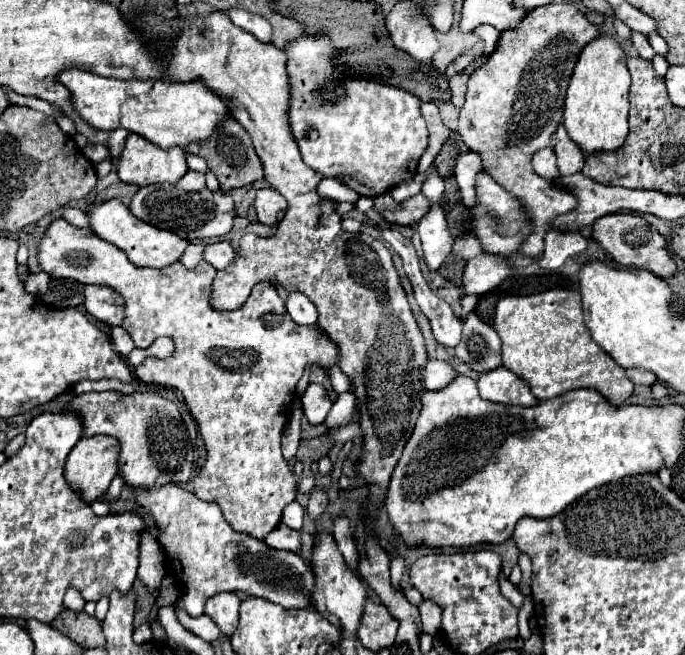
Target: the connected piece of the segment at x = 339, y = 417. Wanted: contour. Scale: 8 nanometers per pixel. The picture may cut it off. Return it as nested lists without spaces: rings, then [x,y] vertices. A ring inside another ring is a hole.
[[[341,393],[341,395],[337,397],[333,409],[329,411],[325,425],[327,425],[327,427],[345,425],[345,421],[351,419],[353,409],[355,409],[355,397],[353,397],[353,393]]]

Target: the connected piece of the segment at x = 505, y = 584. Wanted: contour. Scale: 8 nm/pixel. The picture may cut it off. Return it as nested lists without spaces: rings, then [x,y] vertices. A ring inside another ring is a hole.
[[[501,573],[499,579],[501,593],[509,599],[515,607],[520,609],[523,604],[524,596],[521,594],[517,586],[513,585],[505,578],[503,573]]]

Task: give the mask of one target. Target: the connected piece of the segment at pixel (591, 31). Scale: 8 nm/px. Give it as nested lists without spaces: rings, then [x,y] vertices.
[[[551,3],[551,5],[537,7],[529,11],[515,29],[501,33],[497,49],[469,77],[467,97],[461,107],[461,117],[459,117],[459,133],[463,137],[463,143],[481,157],[483,169],[489,173],[489,177],[521,201],[525,219],[531,223],[531,233],[523,239],[521,249],[517,251],[519,255],[541,257],[545,249],[545,235],[553,229],[551,227],[553,219],[577,207],[577,197],[571,191],[563,189],[555,181],[549,181],[533,171],[531,157],[533,153],[537,153],[539,149],[545,149],[551,143],[551,135],[555,133],[557,125],[563,121],[565,89],[569,85],[575,61],[581,49],[591,39],[595,39],[597,33],[599,31],[595,29],[595,25],[591,25],[587,17],[575,5]]]

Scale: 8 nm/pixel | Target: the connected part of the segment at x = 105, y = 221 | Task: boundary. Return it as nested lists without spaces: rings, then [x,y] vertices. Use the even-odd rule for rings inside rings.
[[[111,199],[103,205],[97,205],[89,211],[91,215],[91,229],[93,233],[97,233],[101,239],[117,245],[133,265],[137,267],[151,267],[151,269],[165,269],[177,261],[181,261],[189,241],[185,241],[183,237],[177,237],[175,233],[157,229],[137,217],[133,217],[133,213],[127,209],[127,205],[119,203],[117,199]]]

